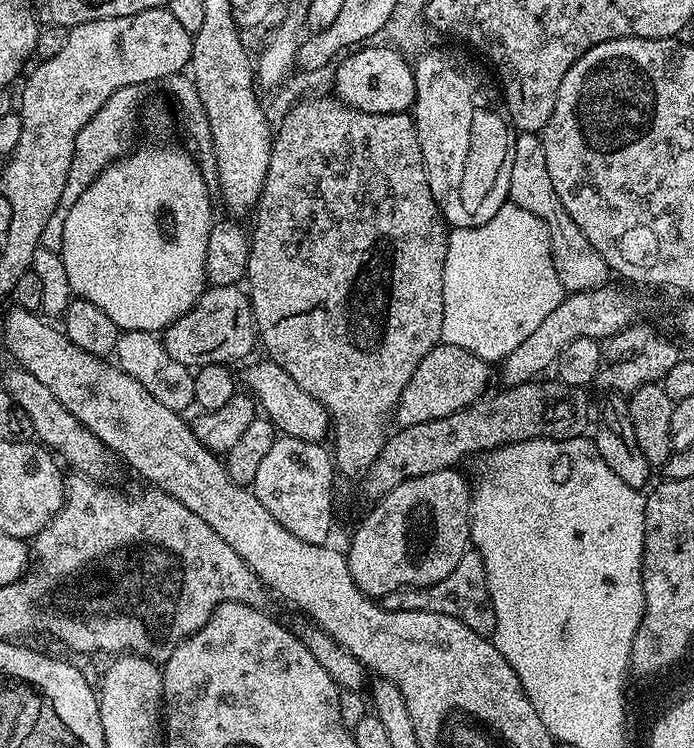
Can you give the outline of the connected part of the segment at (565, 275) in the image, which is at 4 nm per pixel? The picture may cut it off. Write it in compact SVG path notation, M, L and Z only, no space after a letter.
M521 132L516 138L516 157L512 163L510 174L510 190L508 199L513 204L530 210L547 226L550 234L550 250L554 258L554 270L558 274L558 282L562 282L565 293L585 292L588 288L602 288L609 283L610 269L608 264L590 246L586 234L574 223L574 218L566 214L566 206L562 206L562 198L554 190L554 182L550 178L550 170L546 170L546 150L544 141L537 133Z

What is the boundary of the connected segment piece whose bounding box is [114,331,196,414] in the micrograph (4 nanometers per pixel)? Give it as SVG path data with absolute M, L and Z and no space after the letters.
M121 331L116 337L114 363L169 410L184 414L188 407L191 409L195 405L193 369L178 362L178 358L170 358L163 339L157 333Z

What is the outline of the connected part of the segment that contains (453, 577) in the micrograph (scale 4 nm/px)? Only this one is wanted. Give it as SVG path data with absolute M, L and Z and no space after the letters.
M475 550L464 553L462 562L442 578L442 582L434 582L429 588L399 588L390 594L379 597L380 607L386 610L418 610L446 614L450 618L458 618L458 622L466 622L470 630L479 636L491 636L496 633L496 615L490 602L490 590L486 586L486 566Z

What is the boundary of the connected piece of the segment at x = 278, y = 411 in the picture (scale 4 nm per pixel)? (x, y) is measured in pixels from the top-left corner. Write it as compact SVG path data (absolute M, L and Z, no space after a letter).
M261 358L257 364L251 364L247 365L249 368L245 370L244 376L242 372L243 387L251 393L259 411L276 427L280 436L302 438L306 442L320 442L325 439L324 435L326 437L329 435L330 417L328 411L322 406L322 402L318 402L318 398L310 398L310 394L306 394L306 390L302 390L302 386L298 386L298 382L294 382L294 378L290 378L290 374L286 374L286 370L282 370L282 366L278 366L273 360Z

